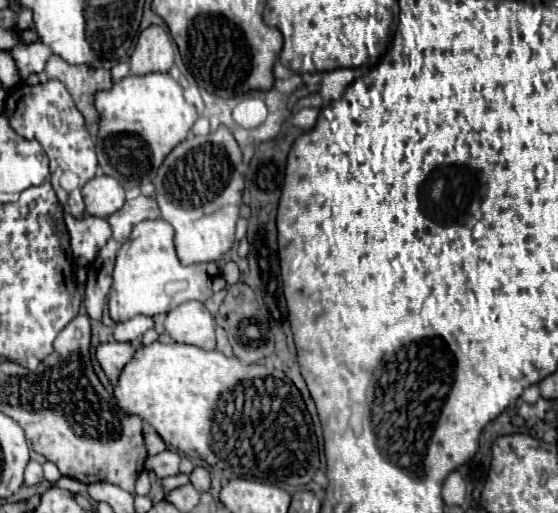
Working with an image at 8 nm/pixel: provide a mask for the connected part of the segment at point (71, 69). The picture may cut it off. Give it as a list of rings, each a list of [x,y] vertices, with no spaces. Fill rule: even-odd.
[[[53,55],[39,75],[31,75],[27,83],[45,83],[49,79],[61,81],[71,93],[77,109],[83,113],[89,133],[99,133],[99,113],[95,111],[95,93],[111,89],[111,73],[105,69],[89,69],[87,65],[69,65]]]

